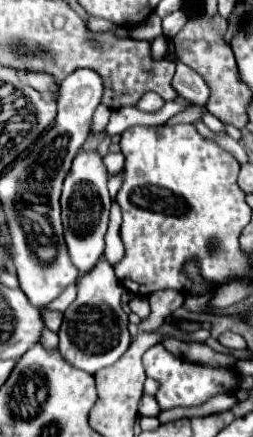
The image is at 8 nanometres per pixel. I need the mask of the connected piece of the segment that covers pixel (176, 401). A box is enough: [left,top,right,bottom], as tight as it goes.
[143,345,237,411]

